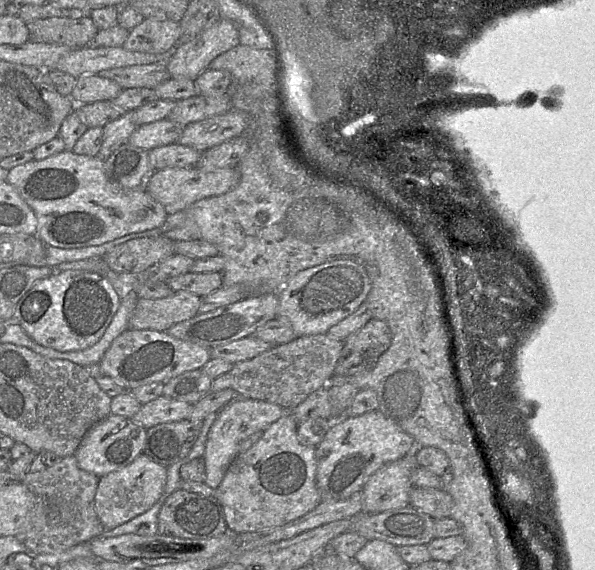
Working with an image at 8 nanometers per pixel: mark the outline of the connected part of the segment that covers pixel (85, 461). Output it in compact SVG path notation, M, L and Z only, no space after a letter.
M110 414L95 424L83 437L75 451L78 466L87 472L102 477L129 465L144 450L147 429L131 419Z

